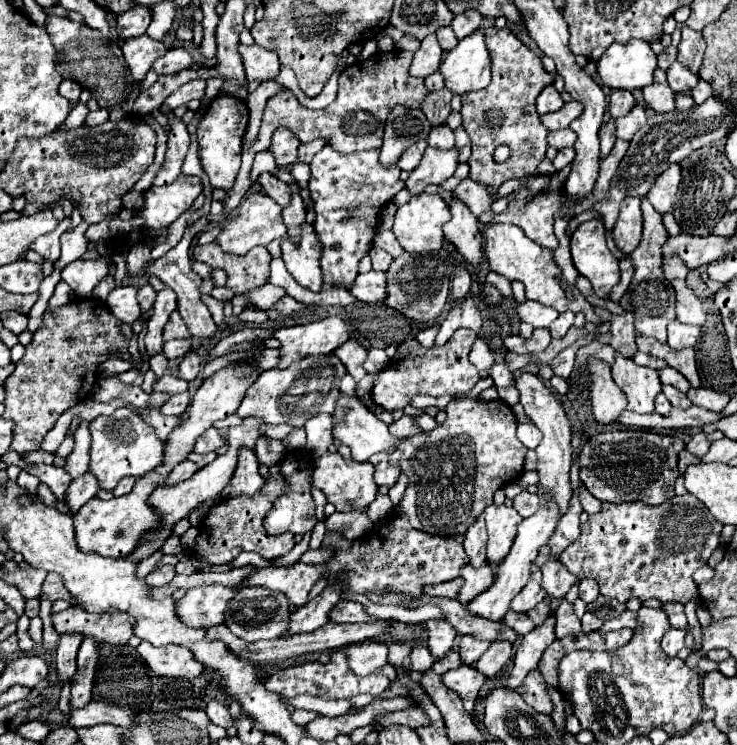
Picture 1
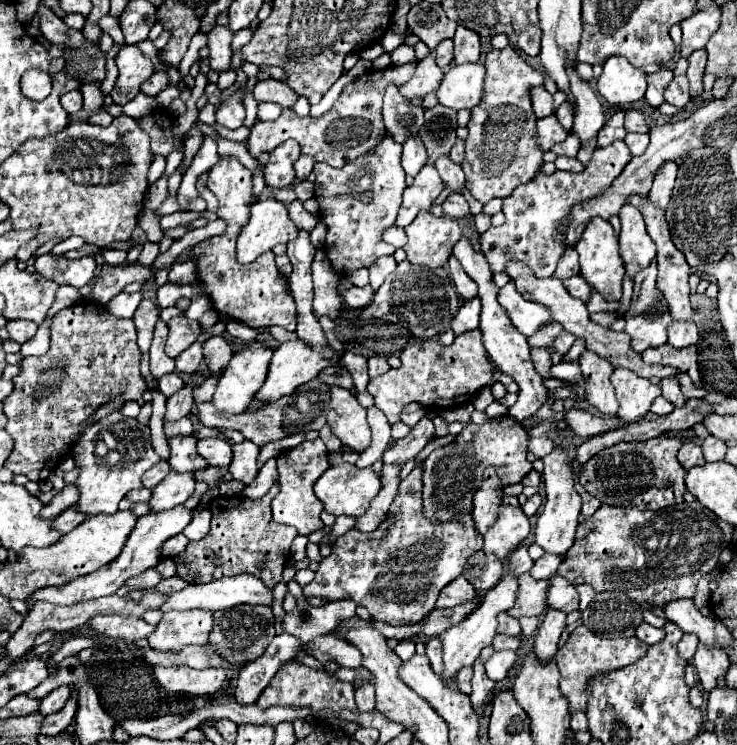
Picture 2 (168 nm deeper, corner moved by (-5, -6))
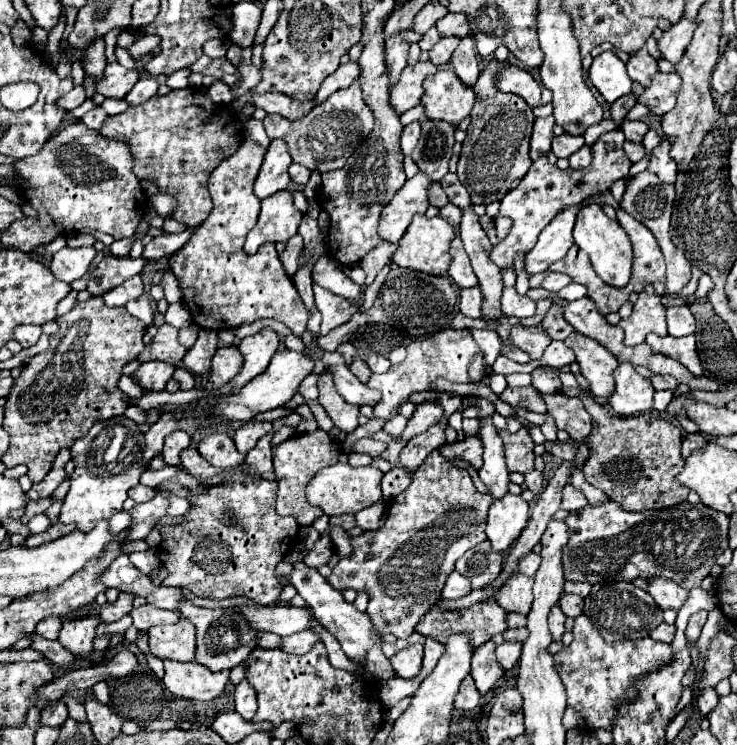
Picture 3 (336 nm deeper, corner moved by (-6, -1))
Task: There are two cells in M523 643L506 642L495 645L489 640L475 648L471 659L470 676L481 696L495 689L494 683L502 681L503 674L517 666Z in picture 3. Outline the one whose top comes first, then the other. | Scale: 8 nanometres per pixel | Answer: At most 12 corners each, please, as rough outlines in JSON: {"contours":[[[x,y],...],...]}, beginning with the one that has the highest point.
{"contours":[[[489,640],[475,648],[470,676],[481,696],[507,673]],[[523,643],[497,645],[496,660],[506,671],[520,660]]]}

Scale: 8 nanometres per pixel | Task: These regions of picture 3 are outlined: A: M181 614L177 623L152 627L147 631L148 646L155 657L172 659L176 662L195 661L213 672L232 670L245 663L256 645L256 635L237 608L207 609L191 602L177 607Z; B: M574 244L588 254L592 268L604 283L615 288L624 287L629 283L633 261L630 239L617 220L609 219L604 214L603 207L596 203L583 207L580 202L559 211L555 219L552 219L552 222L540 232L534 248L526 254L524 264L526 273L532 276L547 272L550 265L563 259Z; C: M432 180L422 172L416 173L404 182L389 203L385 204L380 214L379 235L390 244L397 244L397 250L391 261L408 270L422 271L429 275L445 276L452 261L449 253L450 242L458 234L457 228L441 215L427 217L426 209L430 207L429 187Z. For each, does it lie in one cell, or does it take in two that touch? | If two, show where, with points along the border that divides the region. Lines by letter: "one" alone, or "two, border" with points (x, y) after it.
A: two, border (181, 616), (187, 617), (195, 626), (195, 660)
B: two, border (582, 206), (577, 212), (572, 230), (572, 238), (575, 243)
C: two, border (423, 214), (417, 213), (411, 219), (396, 243)

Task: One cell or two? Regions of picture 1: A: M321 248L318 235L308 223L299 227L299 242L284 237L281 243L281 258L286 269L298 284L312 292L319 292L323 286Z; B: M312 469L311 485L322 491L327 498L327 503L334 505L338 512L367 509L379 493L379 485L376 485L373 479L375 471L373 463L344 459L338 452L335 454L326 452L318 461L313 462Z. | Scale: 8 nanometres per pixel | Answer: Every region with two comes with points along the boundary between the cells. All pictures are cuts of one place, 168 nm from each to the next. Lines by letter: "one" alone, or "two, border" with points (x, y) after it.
A: one
B: one

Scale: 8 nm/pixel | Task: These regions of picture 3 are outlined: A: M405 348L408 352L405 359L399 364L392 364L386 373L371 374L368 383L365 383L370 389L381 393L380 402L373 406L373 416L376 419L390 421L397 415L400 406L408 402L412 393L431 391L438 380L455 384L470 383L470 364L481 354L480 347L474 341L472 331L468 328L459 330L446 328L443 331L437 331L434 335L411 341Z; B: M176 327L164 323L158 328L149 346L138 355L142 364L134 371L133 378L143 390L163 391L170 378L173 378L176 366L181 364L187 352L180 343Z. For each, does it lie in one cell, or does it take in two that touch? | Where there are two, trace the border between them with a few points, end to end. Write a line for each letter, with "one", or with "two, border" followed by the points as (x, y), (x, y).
A: one
B: two, border (142, 362), (159, 359), (171, 362), (175, 366)

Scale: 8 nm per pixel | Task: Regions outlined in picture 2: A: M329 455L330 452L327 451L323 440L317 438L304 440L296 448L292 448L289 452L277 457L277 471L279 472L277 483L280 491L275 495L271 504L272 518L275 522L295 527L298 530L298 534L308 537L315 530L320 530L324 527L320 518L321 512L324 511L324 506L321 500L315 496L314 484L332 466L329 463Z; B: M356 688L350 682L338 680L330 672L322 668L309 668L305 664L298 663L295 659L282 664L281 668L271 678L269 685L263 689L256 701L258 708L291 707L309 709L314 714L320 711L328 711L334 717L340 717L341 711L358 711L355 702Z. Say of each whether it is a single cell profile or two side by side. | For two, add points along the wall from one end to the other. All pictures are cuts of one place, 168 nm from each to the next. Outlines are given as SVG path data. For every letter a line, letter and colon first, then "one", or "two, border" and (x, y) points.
A: one
B: one

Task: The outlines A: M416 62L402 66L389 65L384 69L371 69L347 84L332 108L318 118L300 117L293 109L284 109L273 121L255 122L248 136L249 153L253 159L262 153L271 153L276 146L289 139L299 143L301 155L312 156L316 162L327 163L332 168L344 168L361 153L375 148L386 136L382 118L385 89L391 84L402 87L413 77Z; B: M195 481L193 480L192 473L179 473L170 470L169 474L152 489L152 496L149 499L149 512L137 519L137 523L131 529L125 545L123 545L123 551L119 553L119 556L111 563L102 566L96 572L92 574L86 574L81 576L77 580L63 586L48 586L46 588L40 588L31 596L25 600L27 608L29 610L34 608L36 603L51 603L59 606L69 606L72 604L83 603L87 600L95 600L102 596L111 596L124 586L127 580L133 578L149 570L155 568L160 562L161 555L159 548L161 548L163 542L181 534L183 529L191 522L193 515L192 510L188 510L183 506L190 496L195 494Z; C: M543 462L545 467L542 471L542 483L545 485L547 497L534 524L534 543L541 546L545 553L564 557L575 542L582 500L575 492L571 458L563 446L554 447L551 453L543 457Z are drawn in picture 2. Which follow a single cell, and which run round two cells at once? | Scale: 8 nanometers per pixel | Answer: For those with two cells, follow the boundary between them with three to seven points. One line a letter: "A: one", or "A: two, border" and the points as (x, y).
A: one
B: two, border (182, 505), (180, 504), (158, 512), (149, 511)
C: one

